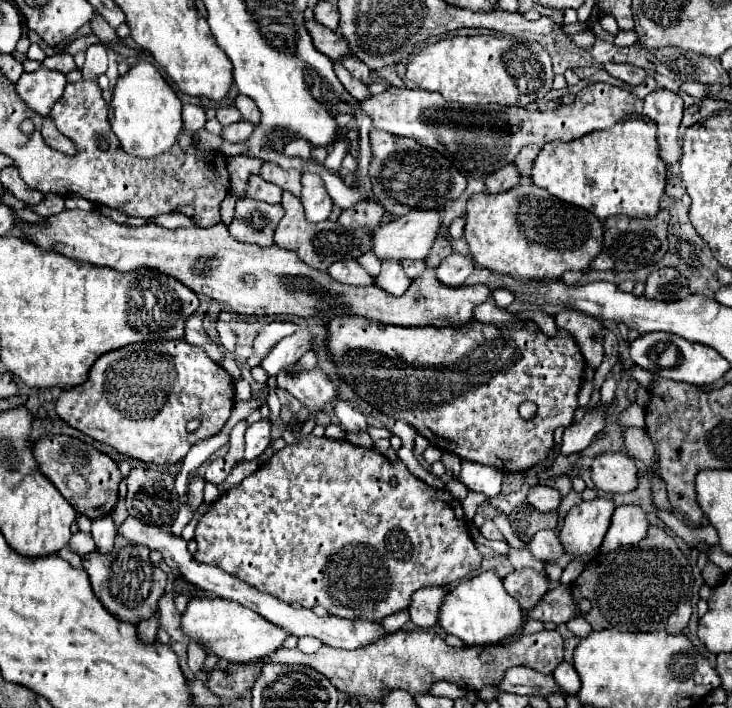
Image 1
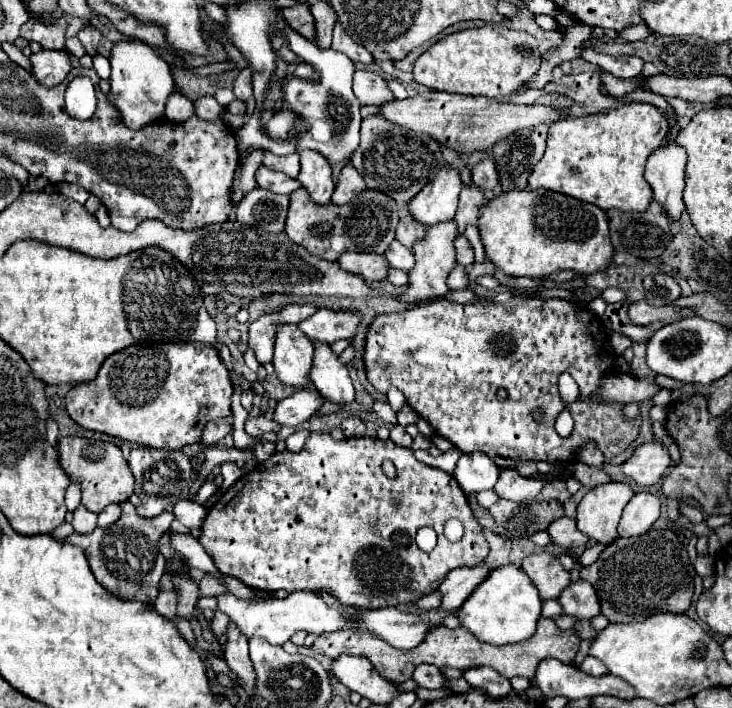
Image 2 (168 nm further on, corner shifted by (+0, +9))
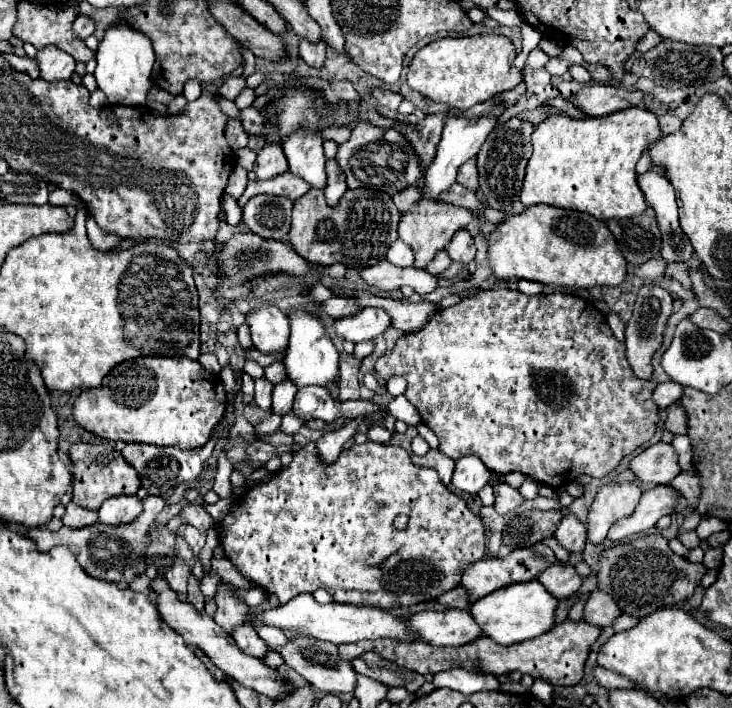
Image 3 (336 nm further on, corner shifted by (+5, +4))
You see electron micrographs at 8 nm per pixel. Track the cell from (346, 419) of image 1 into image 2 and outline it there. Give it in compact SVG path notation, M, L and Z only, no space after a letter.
M314 342L314 368L310 374L312 384L322 392L324 400L350 408L354 402L354 386L348 376L348 370L344 364L340 364L338 356L330 350L328 344Z

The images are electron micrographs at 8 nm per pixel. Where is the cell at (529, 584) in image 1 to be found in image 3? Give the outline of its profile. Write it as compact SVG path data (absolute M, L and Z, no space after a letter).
M565 563L565 565L551 565L549 569L545 569L545 573L539 575L539 583L545 585L545 589L559 599L567 599L573 597L579 587L581 587L581 577L577 575L575 567Z

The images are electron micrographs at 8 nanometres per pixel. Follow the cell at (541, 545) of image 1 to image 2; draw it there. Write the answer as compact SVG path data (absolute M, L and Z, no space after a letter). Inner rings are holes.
M558 518L554 520L554 524L550 524L550 528L546 530L550 534L552 544L562 546L562 548L576 548L588 542L588 536L584 536L578 528L576 522L572 518ZM578 540L578 542L576 542Z

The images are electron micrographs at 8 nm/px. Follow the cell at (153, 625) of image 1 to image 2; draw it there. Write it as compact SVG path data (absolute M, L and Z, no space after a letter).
M160 590L158 598L154 602L154 610L164 618L174 620L174 616L176 616L176 592L162 592Z

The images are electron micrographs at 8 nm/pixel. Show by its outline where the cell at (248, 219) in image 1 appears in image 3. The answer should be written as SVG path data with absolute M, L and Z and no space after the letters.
M265 193L255 195L245 205L243 221L253 233L279 241L289 233L293 203L295 201L289 197L275 197Z

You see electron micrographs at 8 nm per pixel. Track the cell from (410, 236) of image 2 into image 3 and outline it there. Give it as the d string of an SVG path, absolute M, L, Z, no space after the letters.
M409 185L409 189L403 189L401 193L393 195L393 201L397 205L397 209L403 213L407 213L407 209L411 209L421 197L421 187L419 185Z

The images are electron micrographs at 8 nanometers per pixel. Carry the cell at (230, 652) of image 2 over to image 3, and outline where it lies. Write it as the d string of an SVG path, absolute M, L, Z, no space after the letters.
M223 583L217 589L215 595L215 603L217 603L217 611L215 611L215 623L221 625L225 631L231 633L231 629L235 625L245 623L245 613L249 611L249 607L245 605L245 601L241 597L235 595L235 587L229 583Z

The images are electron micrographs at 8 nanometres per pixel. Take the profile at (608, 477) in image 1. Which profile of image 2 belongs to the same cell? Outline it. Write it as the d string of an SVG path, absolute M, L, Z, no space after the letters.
M654 440L638 446L634 454L624 464L620 464L620 470L624 476L638 482L640 486L652 486L662 480L668 466L670 456L666 448L658 440Z

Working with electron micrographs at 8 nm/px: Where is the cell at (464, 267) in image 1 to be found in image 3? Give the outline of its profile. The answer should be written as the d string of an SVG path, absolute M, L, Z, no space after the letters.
M459 229L453 239L449 241L449 247L445 247L447 255L451 257L451 261L459 261L463 265L471 263L475 259L475 245L473 245L473 237L469 235L467 229Z

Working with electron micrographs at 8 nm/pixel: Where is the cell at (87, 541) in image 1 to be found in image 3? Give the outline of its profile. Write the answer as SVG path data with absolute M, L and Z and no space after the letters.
M73 501L67 503L65 507L65 515L63 515L63 525L65 527L71 527L71 529L81 529L85 525L93 525L97 523L97 511L89 511Z

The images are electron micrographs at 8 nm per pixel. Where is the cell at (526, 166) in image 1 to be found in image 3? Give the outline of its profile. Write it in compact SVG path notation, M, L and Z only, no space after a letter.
M517 117L509 119L503 125L497 125L489 137L485 139L481 151L477 153L477 171L479 175L479 189L485 197L485 201L507 215L519 215L525 207L519 201L521 183L525 177L525 167L531 157L531 133L533 125L529 121L521 121Z

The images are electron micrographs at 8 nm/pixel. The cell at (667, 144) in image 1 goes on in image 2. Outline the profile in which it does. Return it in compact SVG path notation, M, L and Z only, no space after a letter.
M674 114L674 122L670 122L670 132L666 136L666 146L654 150L646 162L646 180L654 190L654 200L658 200L672 220L680 220L684 212L682 190L684 190L684 166L686 166L686 150L676 142L678 136L678 120Z

